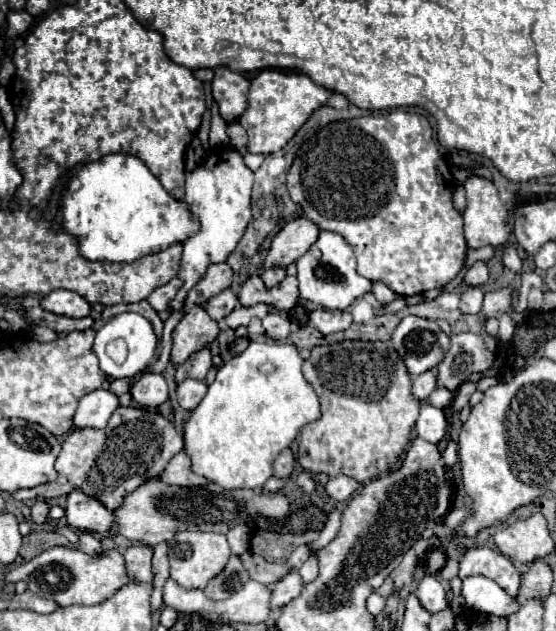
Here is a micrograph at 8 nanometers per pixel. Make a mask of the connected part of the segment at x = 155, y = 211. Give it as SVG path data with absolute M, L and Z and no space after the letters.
M109 154L79 168L75 178L69 182L69 188L63 194L61 204L65 212L63 228L79 238L79 252L87 260L133 262L139 256L165 250L173 242L183 242L199 228L187 204L171 198L145 164L139 158L127 154Z

